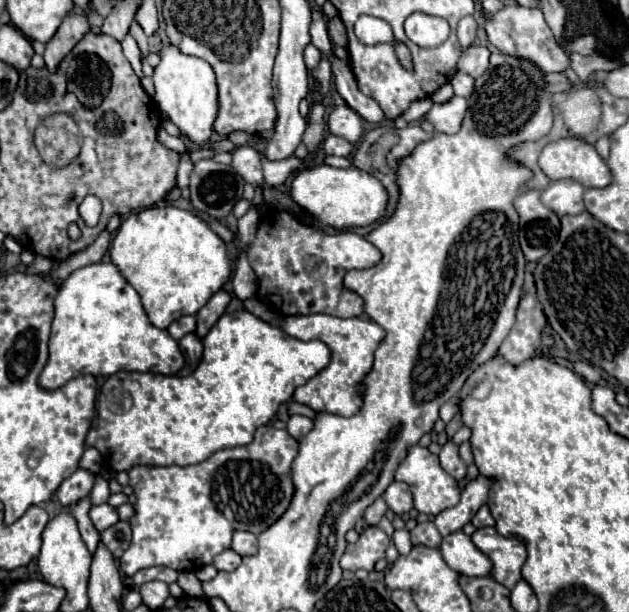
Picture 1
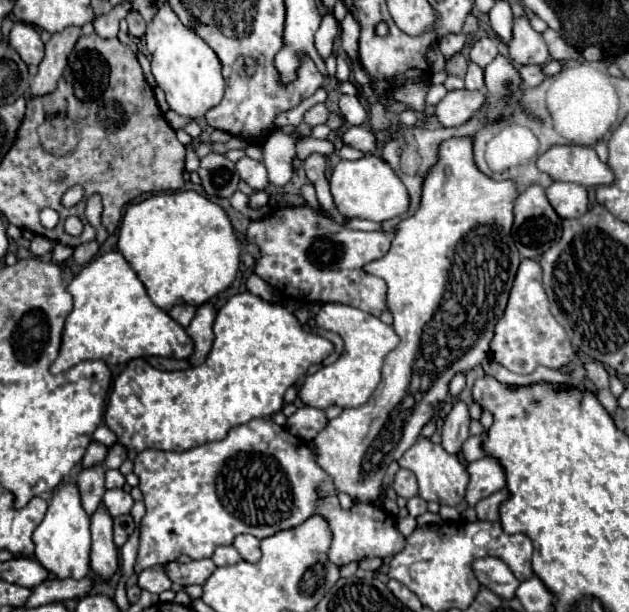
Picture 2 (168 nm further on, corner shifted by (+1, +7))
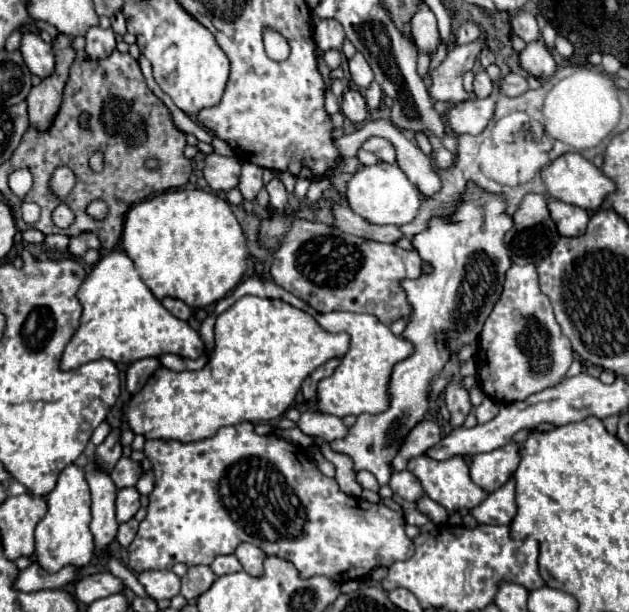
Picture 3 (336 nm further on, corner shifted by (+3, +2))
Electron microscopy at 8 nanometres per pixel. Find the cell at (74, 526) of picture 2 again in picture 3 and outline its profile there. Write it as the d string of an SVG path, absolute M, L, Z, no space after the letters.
M69 464L55 484L55 488L45 496L47 498L47 514L41 518L41 522L35 528L35 554L37 564L47 572L59 572L63 566L87 566L93 558L95 544L93 534L89 530L91 524L91 496L89 486L85 480L85 472Z

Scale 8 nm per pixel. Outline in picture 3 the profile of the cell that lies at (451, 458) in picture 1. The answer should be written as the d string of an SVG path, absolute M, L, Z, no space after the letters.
M453 376L445 386L445 404L447 410L451 412L451 426L455 428L463 426L465 416L471 412L471 402L469 402L469 390L463 388L459 376Z

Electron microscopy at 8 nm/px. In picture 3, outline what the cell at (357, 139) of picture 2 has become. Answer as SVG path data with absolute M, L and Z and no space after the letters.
M369 138L369 140L363 144L363 148L369 150L369 152L373 152L373 154L377 154L377 158L383 160L383 162L389 162L389 164L395 164L395 162L397 162L397 160L395 160L395 148L393 148L393 144L391 144L389 140L385 140L385 138Z

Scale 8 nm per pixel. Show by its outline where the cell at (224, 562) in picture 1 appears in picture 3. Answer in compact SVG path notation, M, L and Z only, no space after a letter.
M229 554L229 556L219 556L219 558L215 558L213 564L211 564L211 570L213 570L217 576L223 576L223 574L239 572L239 570L241 570L241 564L239 564L239 560L237 560L233 554Z

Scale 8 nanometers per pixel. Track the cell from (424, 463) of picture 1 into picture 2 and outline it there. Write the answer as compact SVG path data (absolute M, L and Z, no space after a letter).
M419 437L419 441L409 447L397 463L399 467L415 473L419 483L419 497L423 497L425 501L435 501L439 505L459 505L463 501L463 493L469 483L469 473L465 465L457 457L445 453L441 445L431 443L427 437Z

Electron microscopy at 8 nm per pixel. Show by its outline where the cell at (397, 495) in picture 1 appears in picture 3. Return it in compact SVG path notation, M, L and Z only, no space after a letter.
M403 470L403 472L395 472L391 476L391 482L389 482L391 490L395 494L399 494L403 500L407 502L417 502L421 496L423 496L423 486L421 482L417 480L417 476L413 476L409 470Z

